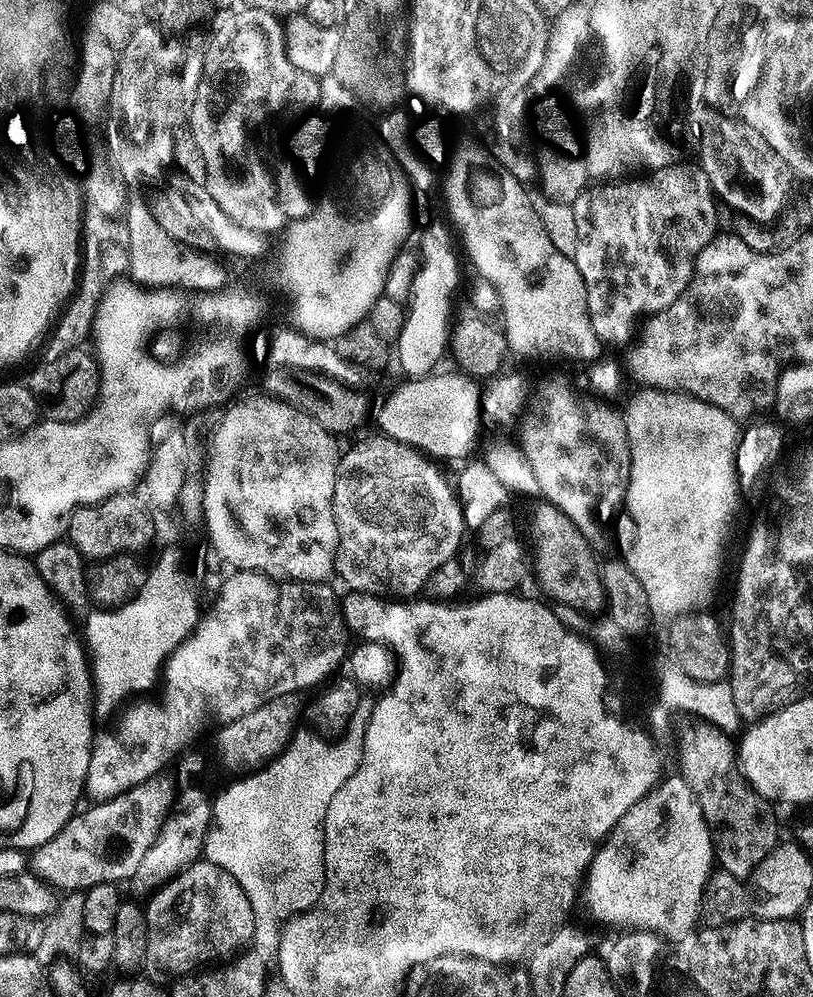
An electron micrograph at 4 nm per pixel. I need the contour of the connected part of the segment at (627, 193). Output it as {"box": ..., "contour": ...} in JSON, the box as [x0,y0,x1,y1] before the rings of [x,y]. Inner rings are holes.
{"box":[572,162,717,345],"contour":[[[677,162],[649,171],[647,174],[641,175],[639,178],[620,178],[615,182],[596,182],[584,189],[584,192],[578,194],[578,198],[574,201],[572,209],[574,210],[574,230],[578,230],[578,238],[576,239],[576,251],[574,259],[578,266],[578,274],[582,274],[582,282],[586,282],[586,306],[590,314],[590,326],[594,328],[594,334],[600,339],[601,345],[620,344],[631,339],[632,323],[635,322],[636,316],[643,317],[645,314],[660,312],[661,309],[673,304],[679,298],[682,290],[689,282],[692,276],[692,265],[698,253],[717,235],[716,228],[716,204],[717,197],[712,191],[710,182],[706,178],[706,174],[695,163],[684,164],[685,162]]]}

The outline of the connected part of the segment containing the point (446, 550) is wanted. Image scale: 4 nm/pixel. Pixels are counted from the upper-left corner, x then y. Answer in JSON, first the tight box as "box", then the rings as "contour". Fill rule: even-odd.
{"box":[332,434,466,598],"contour":[[[375,434],[360,440],[339,457],[334,478],[332,509],[338,530],[335,575],[345,589],[369,592],[381,598],[412,598],[421,593],[424,583],[436,570],[457,555],[460,539],[466,534],[464,512],[457,493],[435,468],[431,459],[389,439]]]}

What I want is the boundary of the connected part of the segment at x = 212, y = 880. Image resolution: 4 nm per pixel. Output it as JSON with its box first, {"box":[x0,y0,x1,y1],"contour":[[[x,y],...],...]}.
{"box":[144,858,258,978],"contour":[[[207,858],[197,860],[157,888],[147,899],[144,913],[148,927],[144,959],[147,971],[171,978],[235,957],[251,945],[248,943],[252,935],[258,932],[246,890],[222,866],[210,863]]]}

